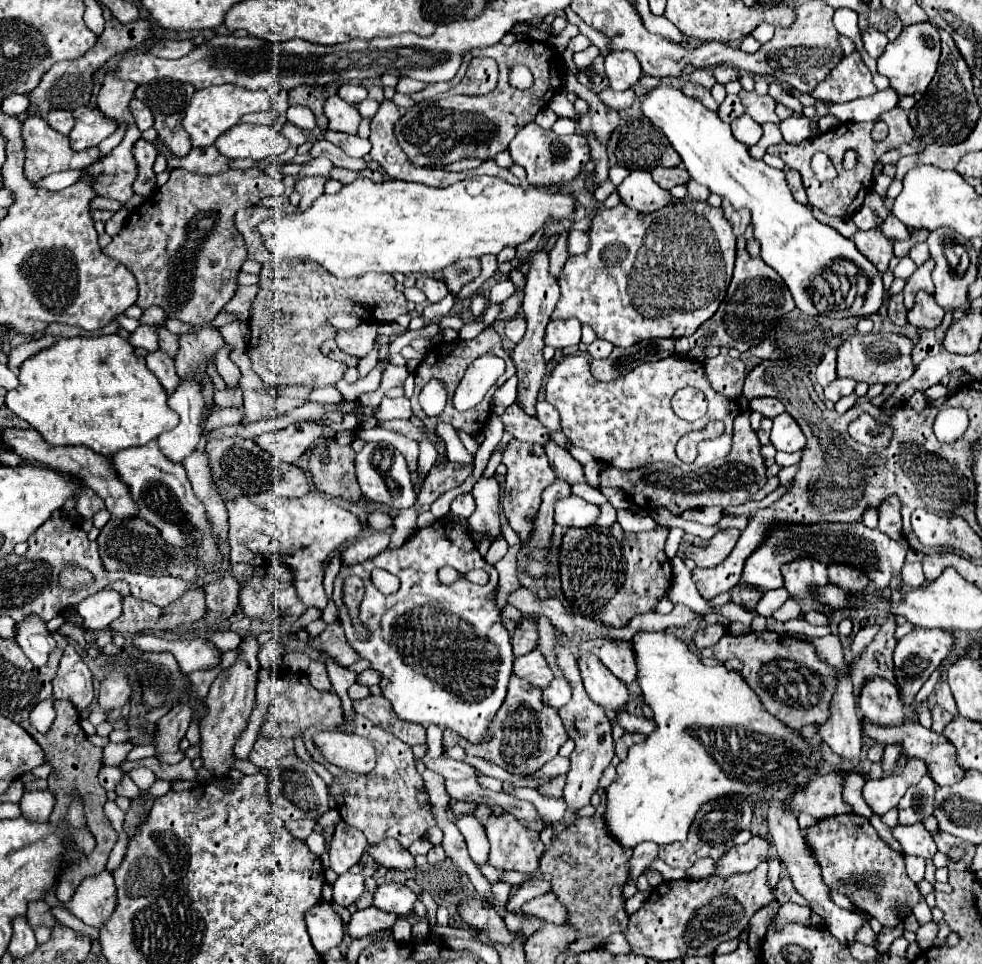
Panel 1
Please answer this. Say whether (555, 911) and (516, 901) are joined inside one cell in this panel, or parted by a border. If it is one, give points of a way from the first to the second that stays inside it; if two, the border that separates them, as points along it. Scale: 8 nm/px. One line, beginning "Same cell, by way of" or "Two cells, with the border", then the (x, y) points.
Two cells, with the border (521, 910), (523, 903), (551, 890)

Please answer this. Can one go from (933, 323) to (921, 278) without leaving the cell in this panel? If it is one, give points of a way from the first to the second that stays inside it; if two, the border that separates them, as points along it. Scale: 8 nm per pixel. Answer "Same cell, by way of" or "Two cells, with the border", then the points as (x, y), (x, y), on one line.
Two cells, with the border (909, 310), (913, 308), (915, 297), (917, 296), (917, 293), (920, 290), (925, 290), (933, 294)

